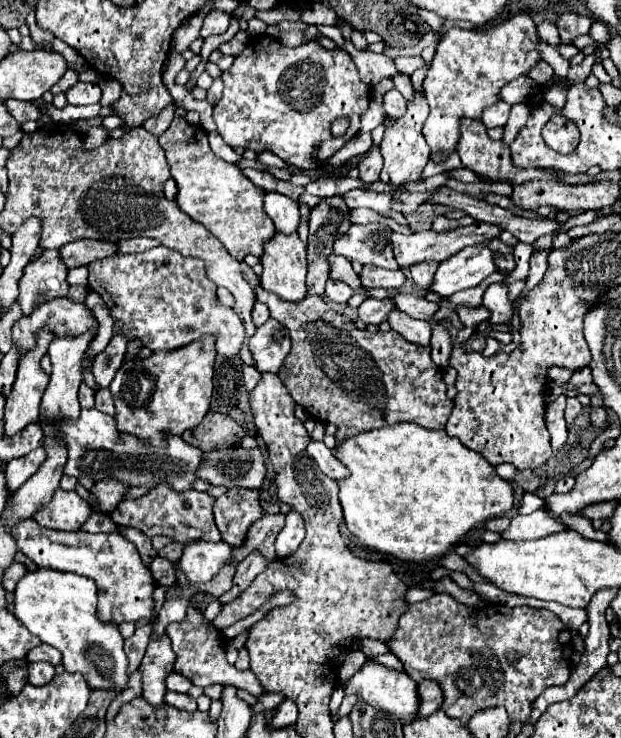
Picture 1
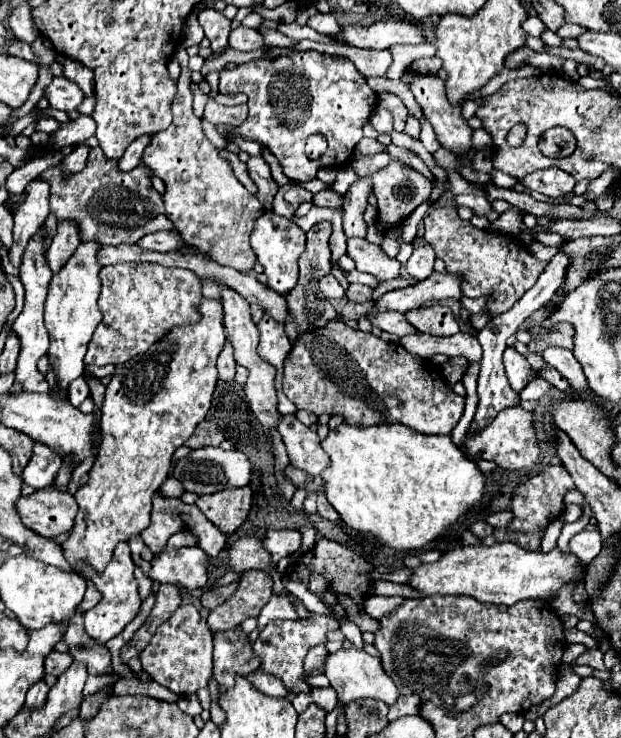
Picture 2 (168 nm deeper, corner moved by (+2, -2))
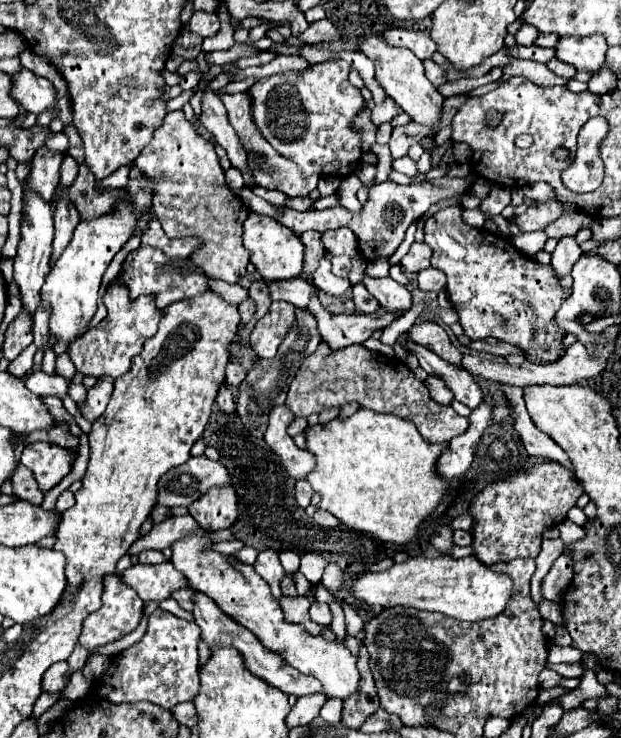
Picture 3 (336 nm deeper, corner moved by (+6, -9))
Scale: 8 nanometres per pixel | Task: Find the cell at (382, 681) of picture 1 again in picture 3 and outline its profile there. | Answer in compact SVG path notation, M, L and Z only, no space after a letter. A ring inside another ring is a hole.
M188 532L170 546L170 560L174 568L180 570L198 592L212 598L226 616L248 628L262 642L264 648L278 654L298 672L318 678L328 698L346 700L350 694L354 694L358 688L356 656L350 654L350 650L338 640L312 636L300 624L286 622L278 600L270 594L270 586L256 574L254 566L248 566L232 556L222 556L212 546L214 542L206 534Z

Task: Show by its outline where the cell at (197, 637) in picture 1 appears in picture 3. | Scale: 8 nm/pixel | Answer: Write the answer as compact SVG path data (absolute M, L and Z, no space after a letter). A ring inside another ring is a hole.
M156 608L148 616L146 634L134 646L114 656L108 670L96 680L96 694L114 704L122 702L152 702L166 710L180 702L194 700L200 688L198 680L198 638L200 628L194 622L172 616Z

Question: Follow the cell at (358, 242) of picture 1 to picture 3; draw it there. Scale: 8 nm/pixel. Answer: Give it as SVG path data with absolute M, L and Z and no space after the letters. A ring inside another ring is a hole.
M364 276L364 286L378 300L378 304L394 316L402 316L412 308L412 294L406 286L392 278L370 278Z

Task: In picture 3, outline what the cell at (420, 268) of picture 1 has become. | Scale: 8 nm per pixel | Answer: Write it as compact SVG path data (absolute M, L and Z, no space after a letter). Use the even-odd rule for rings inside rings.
M414 242L408 250L408 254L402 258L402 268L404 272L408 274L418 274L420 270L428 268L430 266L430 256L432 256L432 250L428 244L418 244Z

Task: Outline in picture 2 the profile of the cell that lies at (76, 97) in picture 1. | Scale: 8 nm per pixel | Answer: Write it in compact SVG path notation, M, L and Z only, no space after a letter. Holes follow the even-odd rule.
M54 77L44 95L48 97L50 107L62 109L66 113L76 111L80 107L80 103L84 101L82 89L76 83L68 81L66 77Z

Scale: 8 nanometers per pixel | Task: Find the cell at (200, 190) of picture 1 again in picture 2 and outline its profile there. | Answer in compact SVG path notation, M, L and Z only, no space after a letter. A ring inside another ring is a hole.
M180 45L176 51L176 59L182 67L182 75L178 79L178 93L172 101L172 115L174 121L168 129L160 131L158 135L152 137L150 147L146 147L142 161L154 171L156 177L160 177L166 183L166 193L164 193L164 207L166 207L166 215L168 219L174 223L174 227L178 229L178 233L182 235L184 243L208 253L216 263L232 267L236 271L252 271L252 267L256 265L256 255L250 247L250 235L254 231L254 223L256 219L264 213L262 205L258 203L258 199L254 195L250 195L250 191L246 191L246 187L242 183L238 183L238 179L234 179L234 171L230 171L230 163L226 163L220 155L218 149L206 139L206 135L202 133L202 125L200 119L192 113L192 71L188 67L188 53L186 53L186 45Z

